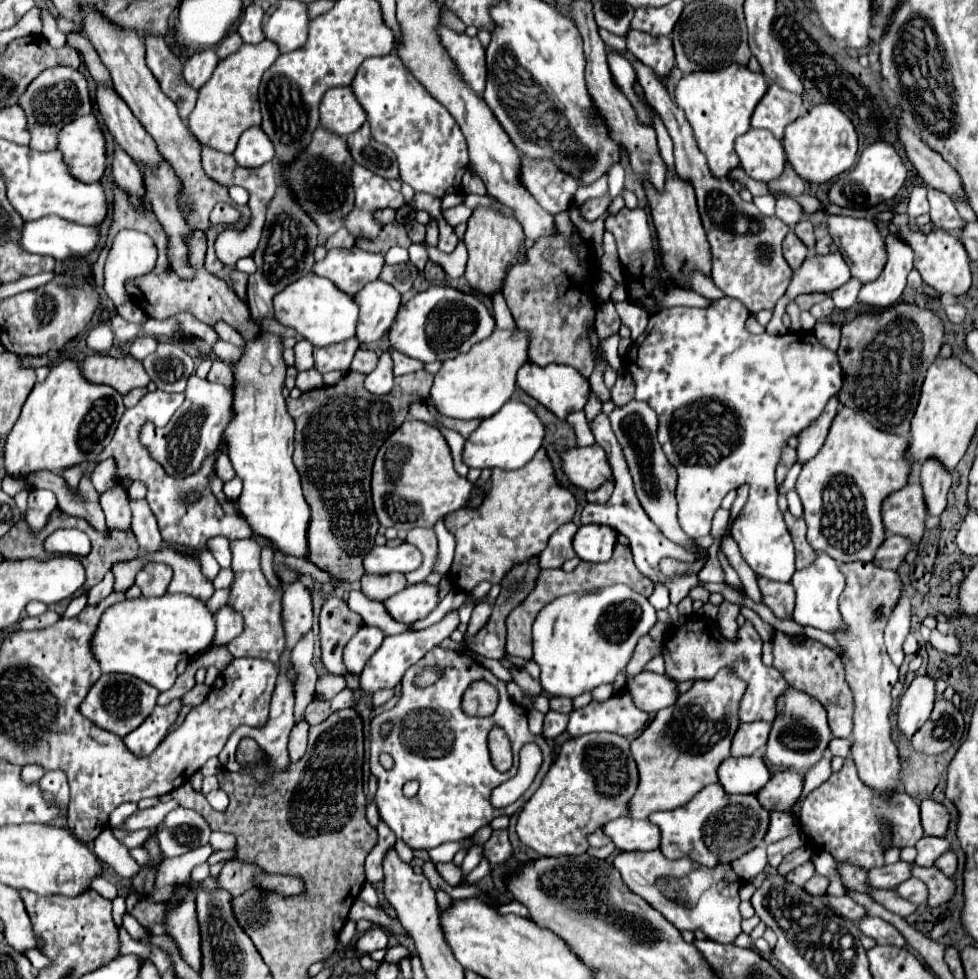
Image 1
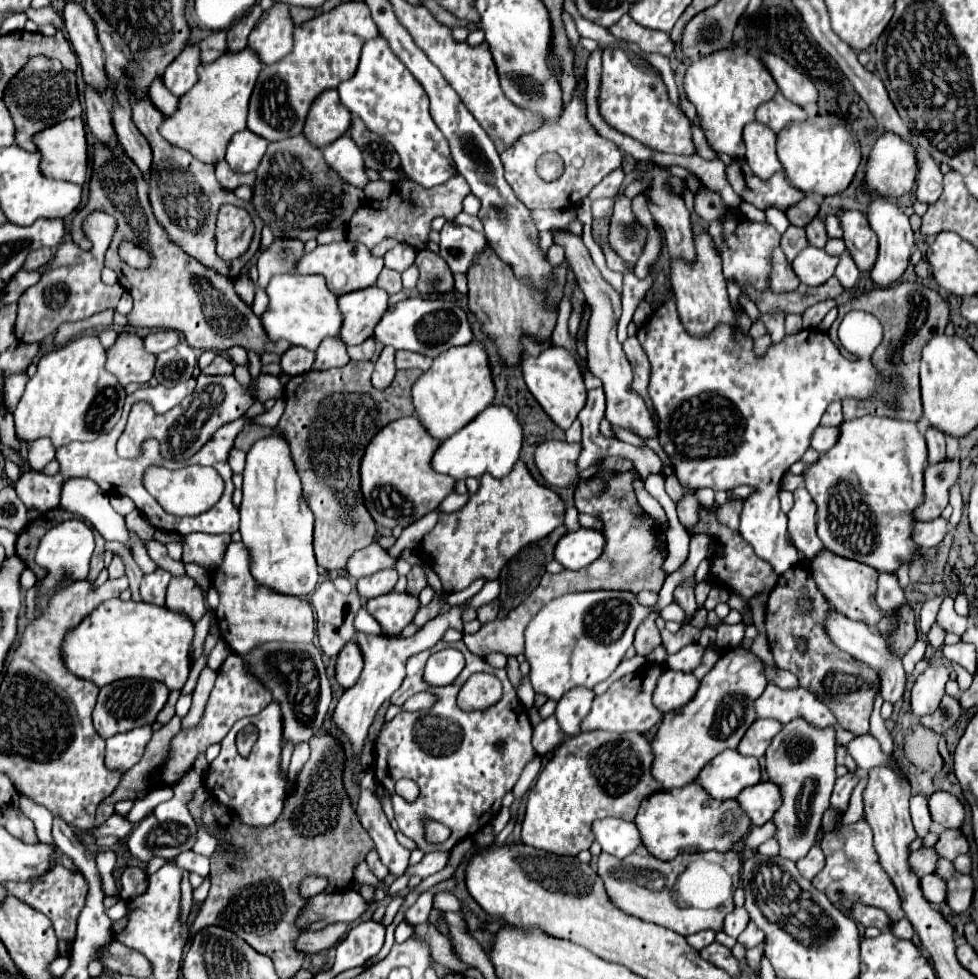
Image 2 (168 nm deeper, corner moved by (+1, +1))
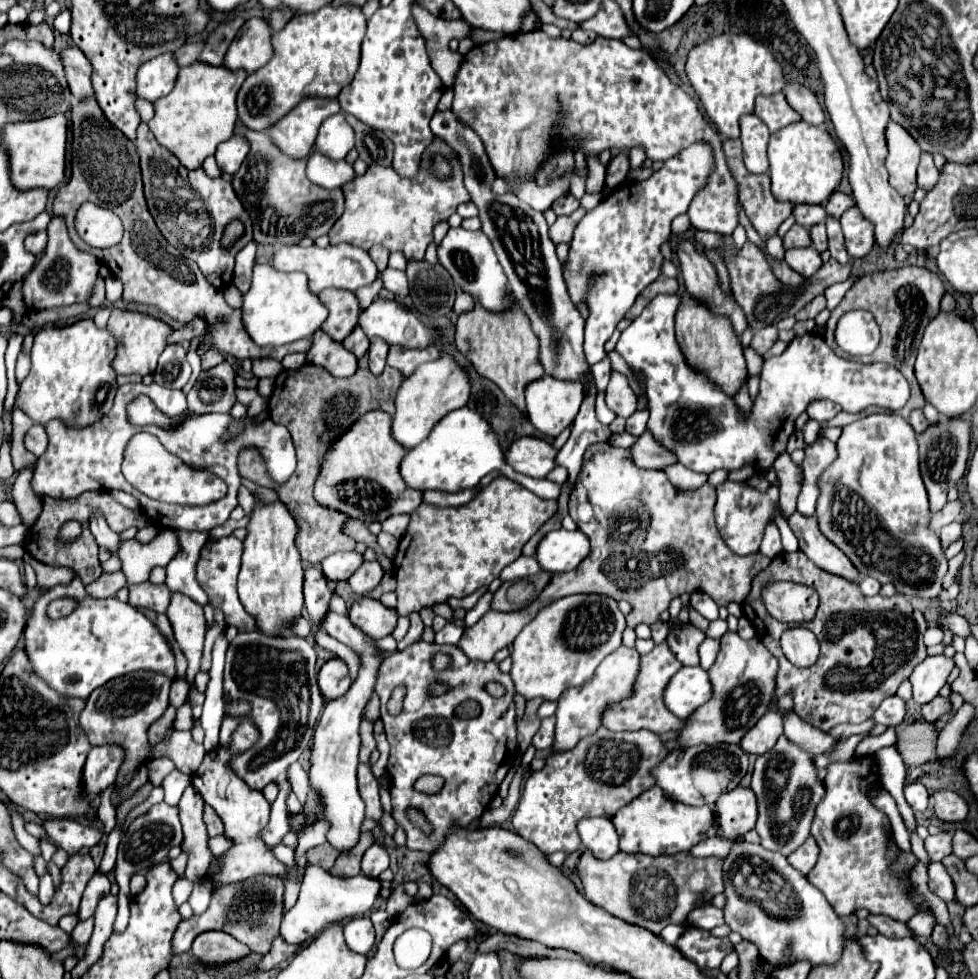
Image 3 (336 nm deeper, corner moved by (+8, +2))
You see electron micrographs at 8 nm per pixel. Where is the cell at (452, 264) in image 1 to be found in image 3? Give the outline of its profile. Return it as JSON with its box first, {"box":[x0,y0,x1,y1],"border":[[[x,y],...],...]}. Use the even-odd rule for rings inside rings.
{"box":[453,288,473,314],"border":[[[457,288],[457,300],[455,300],[455,306],[453,306],[453,310],[455,310],[455,314],[463,314],[463,312],[467,312],[467,310],[473,310],[473,300],[471,300],[471,296],[467,294],[467,292],[463,292],[461,288]]]}

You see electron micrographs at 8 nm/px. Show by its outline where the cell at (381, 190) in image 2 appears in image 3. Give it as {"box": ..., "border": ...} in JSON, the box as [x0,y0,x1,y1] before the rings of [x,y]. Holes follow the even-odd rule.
{"box":[307,152,355,190],"border":[[[313,152],[307,160],[307,178],[317,186],[333,190],[353,180],[355,170],[347,160],[335,162],[333,158],[323,158],[323,154]]]}

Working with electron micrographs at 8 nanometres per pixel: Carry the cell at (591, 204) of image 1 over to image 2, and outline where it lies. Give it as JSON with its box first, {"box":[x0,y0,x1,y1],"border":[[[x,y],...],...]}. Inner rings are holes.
{"box":[588,169,624,201],"border":[[[616,169],[616,171],[612,171],[612,175],[604,177],[604,179],[590,191],[588,197],[590,197],[592,201],[594,201],[594,199],[602,199],[602,197],[614,199],[614,197],[618,195],[620,187],[622,187],[622,181],[624,181],[624,171],[622,171],[622,169]]]}

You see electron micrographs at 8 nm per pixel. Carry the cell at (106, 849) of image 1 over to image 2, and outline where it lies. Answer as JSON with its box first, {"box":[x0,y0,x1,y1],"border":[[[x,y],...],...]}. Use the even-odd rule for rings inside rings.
{"box":[120,867,148,901],"border":[[[126,867],[122,877],[120,877],[120,883],[122,883],[120,897],[124,901],[128,901],[128,899],[138,897],[138,895],[142,895],[146,891],[148,877],[146,877],[146,873],[140,867]]]}

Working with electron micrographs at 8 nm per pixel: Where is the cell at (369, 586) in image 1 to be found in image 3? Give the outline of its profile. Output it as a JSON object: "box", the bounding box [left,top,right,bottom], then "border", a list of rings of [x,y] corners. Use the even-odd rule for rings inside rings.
{"box":[349,560,383,596],"border":[[[373,560],[373,562],[363,562],[359,570],[355,570],[355,574],[349,578],[349,584],[355,594],[365,596],[381,582],[381,578],[383,578],[383,568],[379,562]]]}

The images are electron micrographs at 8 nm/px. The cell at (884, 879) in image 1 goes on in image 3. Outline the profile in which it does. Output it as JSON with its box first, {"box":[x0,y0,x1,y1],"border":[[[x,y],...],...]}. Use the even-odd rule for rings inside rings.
{"box":[925,832,953,862],"border":[[[939,832],[937,836],[929,836],[925,840],[925,850],[927,850],[931,862],[943,860],[945,856],[949,856],[953,852],[951,850],[951,838],[953,838],[953,832]]]}

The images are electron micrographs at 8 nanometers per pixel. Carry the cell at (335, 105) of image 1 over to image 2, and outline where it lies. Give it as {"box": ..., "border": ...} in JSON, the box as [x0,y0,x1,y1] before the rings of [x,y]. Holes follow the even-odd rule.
{"box":[304,91,352,147],"border":[[[324,91],[312,103],[304,133],[316,147],[326,147],[334,143],[334,139],[348,133],[352,123],[352,113],[340,103],[338,91]]]}

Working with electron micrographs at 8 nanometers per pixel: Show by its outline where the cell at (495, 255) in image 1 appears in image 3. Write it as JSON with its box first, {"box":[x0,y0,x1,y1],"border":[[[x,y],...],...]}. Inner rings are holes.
{"box":[455,304,545,412],"border":[[[477,304],[471,312],[461,314],[455,324],[455,346],[461,354],[467,356],[467,360],[483,378],[495,382],[503,394],[521,412],[525,412],[525,388],[539,380],[545,372],[537,360],[539,340],[535,338],[527,316],[523,310],[519,310],[519,304],[511,306],[511,310],[503,314],[487,312]]]}

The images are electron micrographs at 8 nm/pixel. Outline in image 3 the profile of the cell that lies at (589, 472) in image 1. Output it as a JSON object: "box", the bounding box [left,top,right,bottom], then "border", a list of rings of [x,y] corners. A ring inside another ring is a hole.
{"box":[505,436,557,478],"border":[[[531,436],[511,442],[505,450],[507,464],[511,464],[515,472],[531,478],[545,478],[555,466],[555,456],[557,450],[549,442]]]}

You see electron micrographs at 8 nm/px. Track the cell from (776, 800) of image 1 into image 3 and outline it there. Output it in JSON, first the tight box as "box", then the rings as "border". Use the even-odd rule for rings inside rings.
{"box":[717,786,757,838],"border":[[[737,786],[735,790],[719,798],[717,818],[719,830],[725,838],[739,838],[755,826],[757,820],[757,798],[751,788]]]}

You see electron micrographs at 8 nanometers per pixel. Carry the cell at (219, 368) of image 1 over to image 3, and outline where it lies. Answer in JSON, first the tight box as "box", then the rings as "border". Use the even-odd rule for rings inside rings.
{"box":[201,348,223,370],"border":[[[209,348],[201,356],[201,360],[203,360],[203,370],[209,370],[209,368],[213,368],[213,366],[217,366],[217,364],[223,362],[223,354],[219,350],[215,350],[215,348]]]}

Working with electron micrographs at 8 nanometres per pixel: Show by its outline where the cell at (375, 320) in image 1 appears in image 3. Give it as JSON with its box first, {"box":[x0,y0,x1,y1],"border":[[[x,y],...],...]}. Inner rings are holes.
{"box":[319,288,361,342],"border":[[[327,288],[319,294],[319,300],[329,310],[329,316],[323,322],[321,330],[329,334],[333,340],[341,342],[357,326],[357,318],[361,314],[355,294],[349,290]]]}

